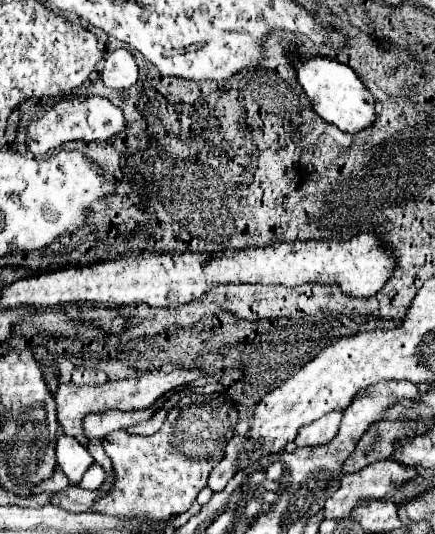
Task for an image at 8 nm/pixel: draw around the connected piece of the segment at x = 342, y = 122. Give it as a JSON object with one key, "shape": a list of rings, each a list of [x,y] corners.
{"shape":[[[292,51],[290,55],[296,73],[298,73],[298,83],[302,85],[304,93],[314,105],[314,111],[328,123],[336,125],[344,133],[360,133],[368,127],[374,125],[376,121],[376,101],[372,93],[366,89],[366,85],[360,81],[360,77],[350,69],[348,65],[342,65],[338,61],[326,59],[326,57],[314,57],[314,59],[302,59]]]}

